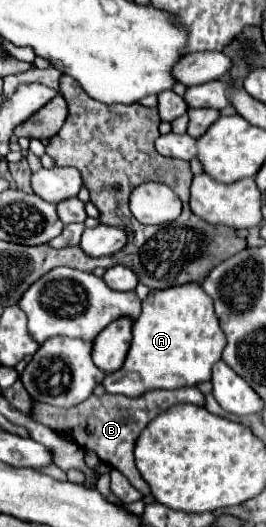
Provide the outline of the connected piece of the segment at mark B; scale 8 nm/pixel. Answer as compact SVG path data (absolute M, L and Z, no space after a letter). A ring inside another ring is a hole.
M183 387L181 391L151 391L149 395L143 395L141 399L129 399L125 395L105 393L101 397L89 395L85 399L85 403L79 403L77 407L71 407L71 409L61 409L61 407L45 405L41 401L33 401L31 415L33 415L33 421L75 441L83 451L93 451L101 461L105 461L113 469L121 471L137 491L141 491L143 495L149 495L149 487L141 479L141 473L135 467L133 447L135 447L135 441L141 435L141 431L157 415L165 413L175 403L191 403L197 407L205 407L205 395L197 387Z

